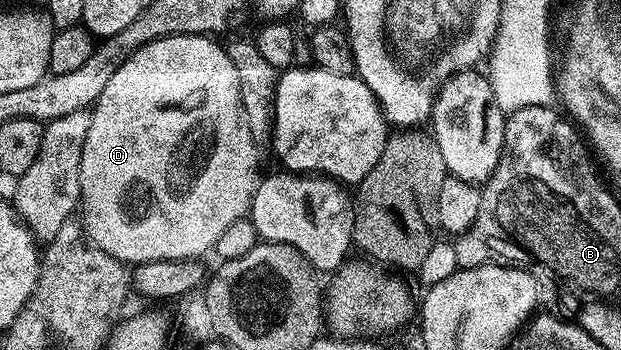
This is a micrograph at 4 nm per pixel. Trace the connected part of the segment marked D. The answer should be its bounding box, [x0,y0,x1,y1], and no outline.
[80,34,260,264]

